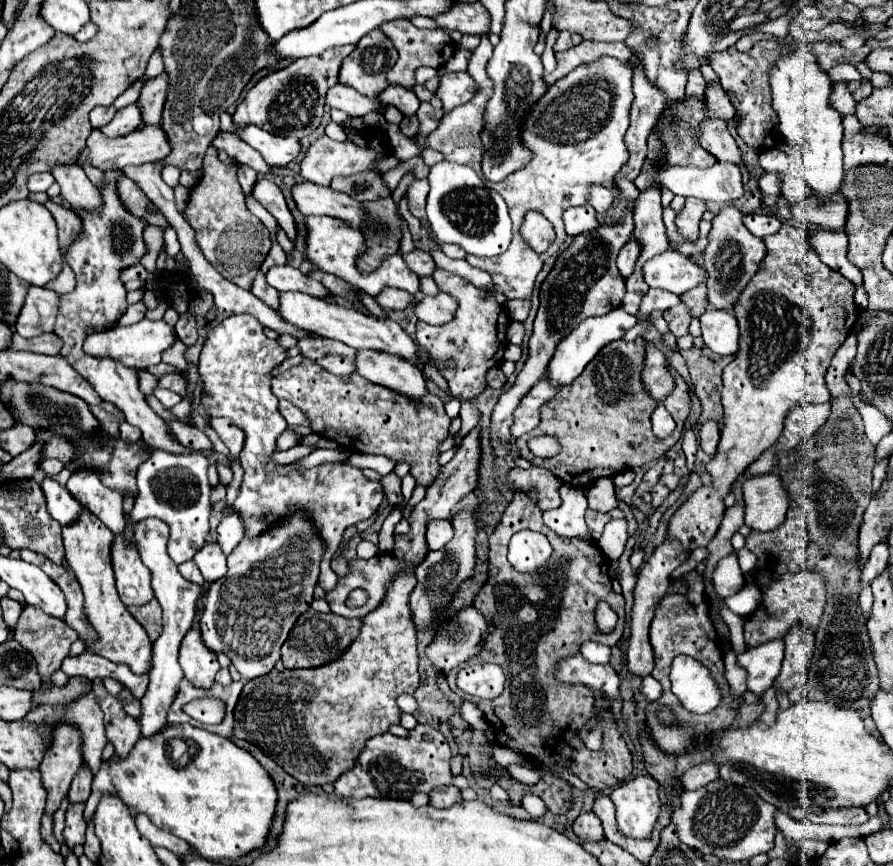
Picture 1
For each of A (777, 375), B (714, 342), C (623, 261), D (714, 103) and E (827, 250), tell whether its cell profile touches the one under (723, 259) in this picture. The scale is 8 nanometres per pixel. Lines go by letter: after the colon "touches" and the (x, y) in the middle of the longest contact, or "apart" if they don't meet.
A: touches (753, 274)
B: touches (719, 308)
C: apart
D: apart
E: apart

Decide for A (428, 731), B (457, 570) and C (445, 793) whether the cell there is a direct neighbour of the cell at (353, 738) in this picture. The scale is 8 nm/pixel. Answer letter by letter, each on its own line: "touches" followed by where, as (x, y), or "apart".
A: touches (358, 753)
B: touches (408, 603)
C: apart

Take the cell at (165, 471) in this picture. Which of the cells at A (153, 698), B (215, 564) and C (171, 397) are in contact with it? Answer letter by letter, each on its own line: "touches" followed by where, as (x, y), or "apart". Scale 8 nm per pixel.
A: touches (168, 532)
B: touches (198, 549)
C: apart

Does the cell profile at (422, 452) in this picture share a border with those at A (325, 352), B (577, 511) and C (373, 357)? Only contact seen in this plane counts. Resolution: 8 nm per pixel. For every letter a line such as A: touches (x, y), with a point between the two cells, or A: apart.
A: touches (326, 369)
B: apart
C: touches (389, 387)

